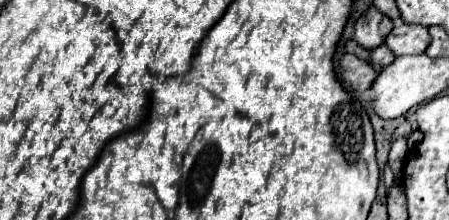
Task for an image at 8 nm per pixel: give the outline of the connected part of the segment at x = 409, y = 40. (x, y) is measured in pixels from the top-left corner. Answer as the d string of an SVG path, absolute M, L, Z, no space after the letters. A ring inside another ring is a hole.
M401 25L395 27L389 37L385 39L385 45L399 57L399 55L419 55L425 51L429 43L429 33L425 27L413 27L413 25Z

